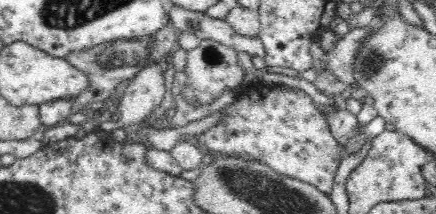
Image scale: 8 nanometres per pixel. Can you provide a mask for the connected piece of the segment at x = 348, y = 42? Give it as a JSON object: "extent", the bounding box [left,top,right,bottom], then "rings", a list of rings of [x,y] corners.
{"extent":[312,24,375,86],"rings":[[[371,24],[365,28],[354,28],[336,42],[335,46],[321,56],[321,58],[315,60],[312,66],[313,72],[316,75],[320,73],[333,73],[333,75],[341,80],[341,83],[345,83],[346,86],[355,83],[353,79],[353,66],[355,51],[358,49],[360,42],[366,37],[366,34],[375,25]]]}

